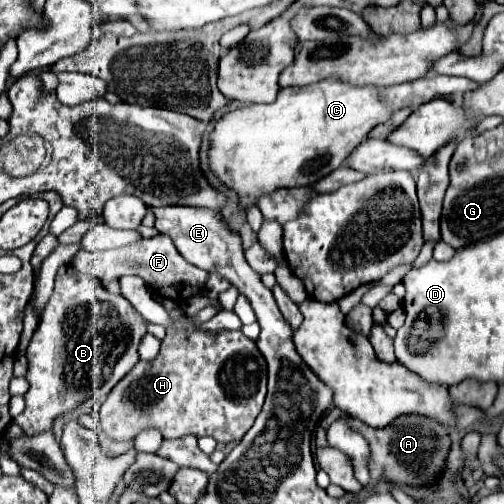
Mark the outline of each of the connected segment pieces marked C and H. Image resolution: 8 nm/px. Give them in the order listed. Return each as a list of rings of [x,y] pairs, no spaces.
[[[327,79],[307,87],[279,89],[279,95],[273,103],[253,103],[239,107],[235,111],[225,113],[215,123],[207,151],[209,169],[225,187],[233,189],[239,195],[239,207],[243,213],[247,213],[247,207],[257,205],[257,199],[261,195],[275,193],[277,189],[313,185],[337,167],[341,167],[347,153],[351,153],[351,149],[359,145],[375,125],[387,121],[391,111],[393,109],[387,109],[387,105],[379,101],[379,89],[371,85],[359,89],[343,85],[337,79]]]
[[[165,299],[163,307],[169,311],[173,325],[167,327],[167,337],[161,343],[161,351],[155,361],[139,361],[119,385],[109,393],[101,407],[101,425],[111,439],[135,439],[141,429],[157,427],[165,439],[195,435],[209,435],[219,443],[241,441],[247,429],[253,425],[259,409],[263,407],[267,393],[267,365],[259,353],[255,341],[247,339],[241,331],[203,331],[183,311],[177,309],[177,301]]]

